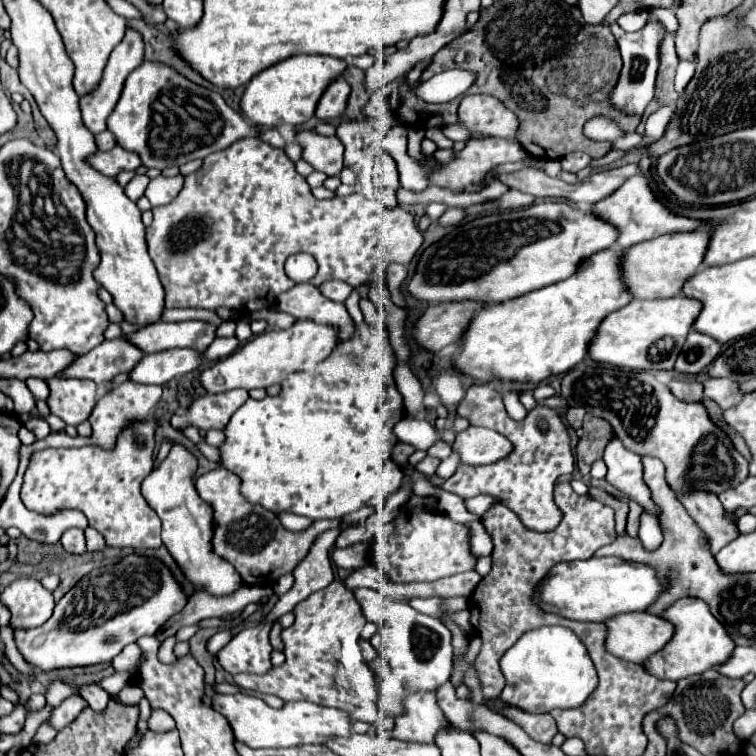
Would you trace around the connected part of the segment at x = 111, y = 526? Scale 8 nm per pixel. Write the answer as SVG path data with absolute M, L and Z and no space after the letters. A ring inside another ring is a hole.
M158 418L128 424L118 434L112 450L100 446L82 446L76 450L42 450L30 456L20 490L26 508L50 514L60 508L78 508L86 514L92 528L96 528L108 546L122 548L158 548L160 518L148 506L140 492L142 480L152 472L156 446Z

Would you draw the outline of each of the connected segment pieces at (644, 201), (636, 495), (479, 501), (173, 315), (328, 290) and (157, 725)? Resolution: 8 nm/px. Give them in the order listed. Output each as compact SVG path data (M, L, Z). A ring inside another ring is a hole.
M642 174L632 176L612 196L608 196L606 200L600 200L598 204L594 204L592 212L598 212L602 216L602 220L610 220L610 224L614 224L622 232L622 236L618 236L618 242L616 242L616 246L622 248L622 250L624 248L630 248L634 244L640 244L644 240L662 236L662 234L670 234L670 232L692 232L692 230L696 230L700 226L706 226L706 222L710 222L710 220L694 220L694 218L672 214L656 198L656 194L650 190L648 180Z
M612 436L604 450L604 462L608 466L606 480L620 492L630 496L630 500L636 500L642 508L658 516L658 508L654 508L654 502L650 500L650 488L646 488L642 480L640 456L626 450L618 436Z
M480 494L480 496L474 496L474 498L468 498L468 500L466 500L466 510L472 512L472 514L476 514L476 516L480 518L490 506L494 506L494 504L498 504L498 502L500 502L500 500L498 500L496 496Z
M165 308L161 318L162 322L180 322L185 320L201 320L217 327L222 323L222 319L215 312L193 308Z
M326 282L326 284L320 284L318 290L332 302L344 302L350 296L352 286L344 284L344 282Z
M162 710L152 712L148 724L150 724L150 730L152 730L152 732L170 732L170 730L176 728L174 718L172 718L168 712L162 712Z

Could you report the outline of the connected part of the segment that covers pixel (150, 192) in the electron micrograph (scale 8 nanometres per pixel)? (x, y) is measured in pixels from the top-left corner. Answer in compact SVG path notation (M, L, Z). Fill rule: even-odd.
M158 176L154 178L148 188L146 188L146 198L150 200L152 206L164 206L164 204L170 204L178 192L182 190L182 182L184 182L184 176L174 176L174 178L166 178L166 176Z

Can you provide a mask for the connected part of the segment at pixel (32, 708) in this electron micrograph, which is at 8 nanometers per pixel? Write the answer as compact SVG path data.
M32 694L24 706L26 706L28 714L40 712L40 710L46 706L46 698L44 698L44 694Z

